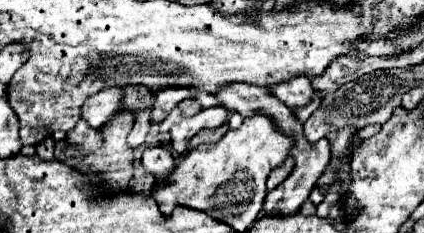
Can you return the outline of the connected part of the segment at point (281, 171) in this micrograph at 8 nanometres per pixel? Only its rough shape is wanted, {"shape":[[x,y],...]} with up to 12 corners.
{"shape":[[286,157],[274,173],[270,173],[268,191],[290,175],[294,159]]}

